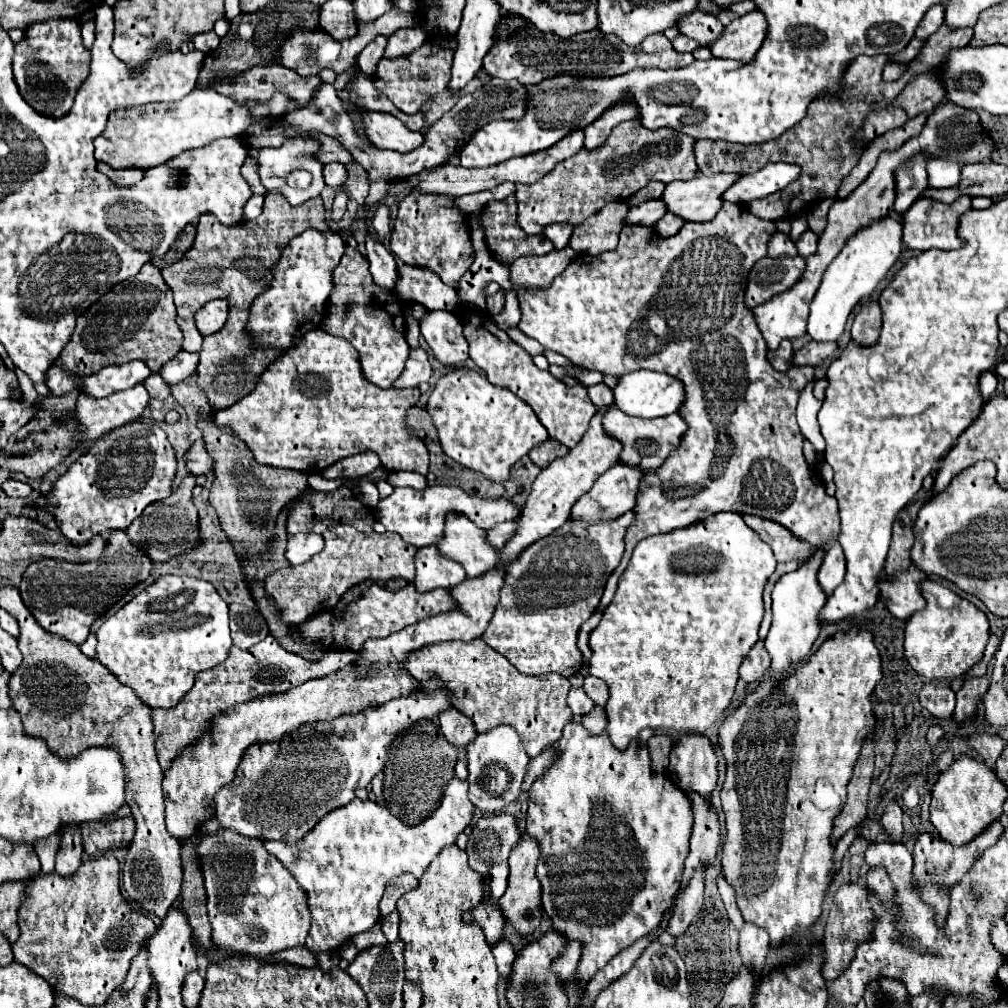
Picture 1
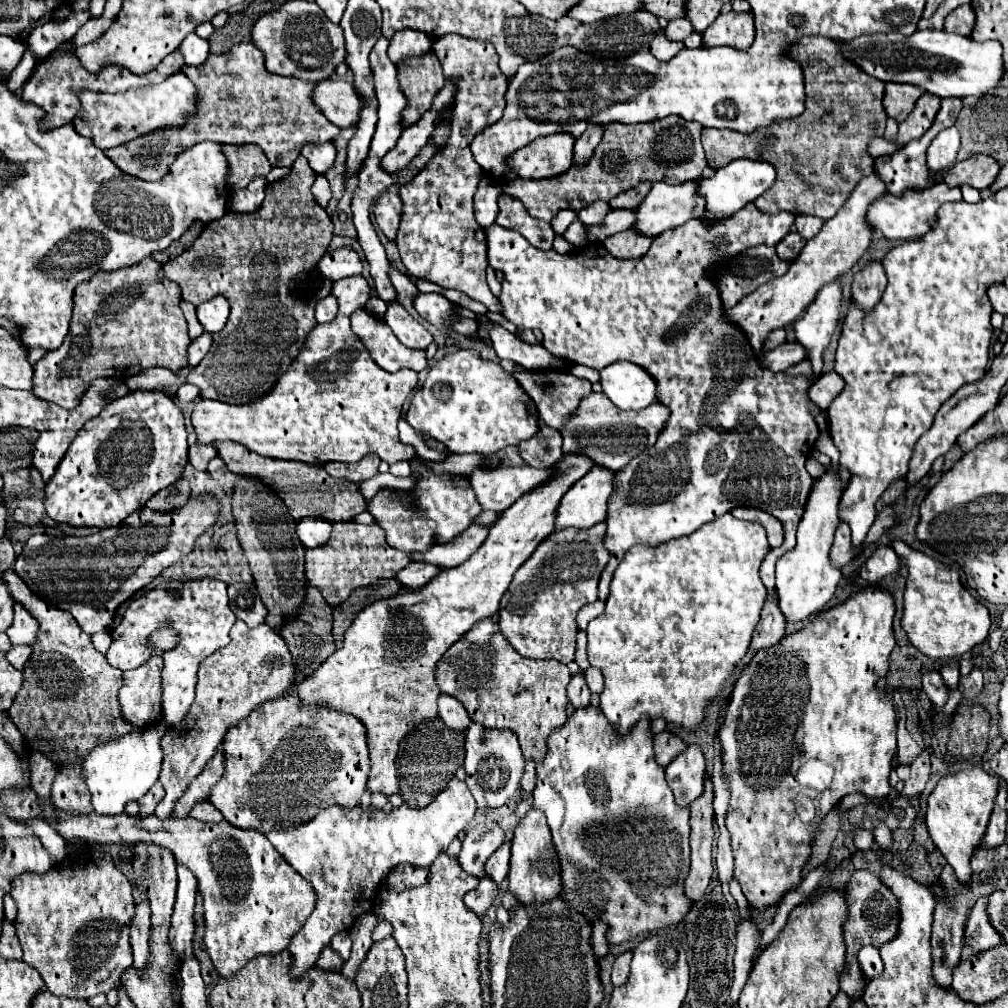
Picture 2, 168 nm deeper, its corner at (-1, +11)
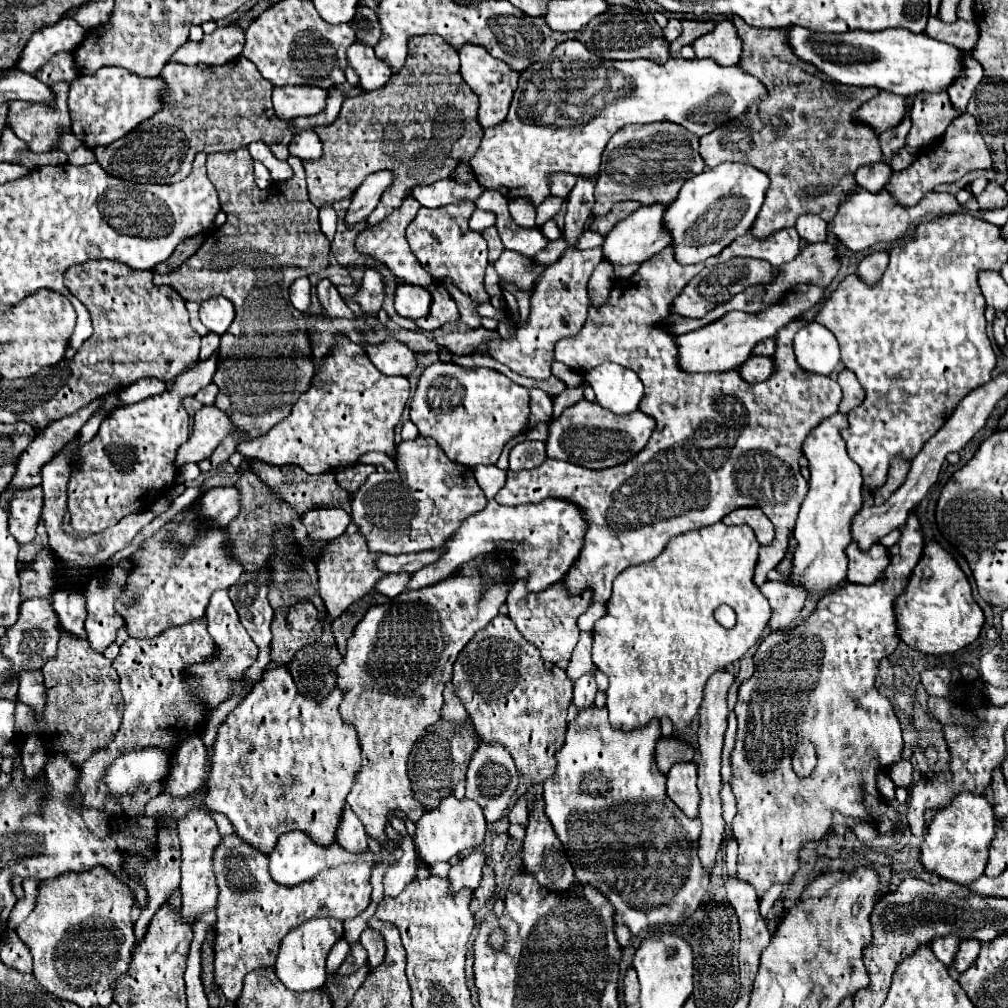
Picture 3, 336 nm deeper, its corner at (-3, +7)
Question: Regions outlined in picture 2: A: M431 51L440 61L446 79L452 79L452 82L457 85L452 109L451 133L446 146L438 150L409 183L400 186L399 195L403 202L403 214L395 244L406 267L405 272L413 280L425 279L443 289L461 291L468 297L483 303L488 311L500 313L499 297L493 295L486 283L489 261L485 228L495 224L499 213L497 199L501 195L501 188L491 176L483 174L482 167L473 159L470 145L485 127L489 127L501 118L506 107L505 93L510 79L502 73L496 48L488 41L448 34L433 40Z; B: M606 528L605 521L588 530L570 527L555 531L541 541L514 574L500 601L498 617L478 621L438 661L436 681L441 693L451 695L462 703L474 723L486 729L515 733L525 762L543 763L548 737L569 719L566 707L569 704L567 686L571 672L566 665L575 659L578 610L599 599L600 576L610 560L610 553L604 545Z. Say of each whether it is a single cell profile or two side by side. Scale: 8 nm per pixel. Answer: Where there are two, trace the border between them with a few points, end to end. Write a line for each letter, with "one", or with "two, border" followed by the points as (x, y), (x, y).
A: two, border (483, 174), (473, 194), (472, 207), (475, 220), (484, 228)
B: two, border (498, 617), (500, 632), (523, 656), (540, 659), (553, 658), (566, 664)

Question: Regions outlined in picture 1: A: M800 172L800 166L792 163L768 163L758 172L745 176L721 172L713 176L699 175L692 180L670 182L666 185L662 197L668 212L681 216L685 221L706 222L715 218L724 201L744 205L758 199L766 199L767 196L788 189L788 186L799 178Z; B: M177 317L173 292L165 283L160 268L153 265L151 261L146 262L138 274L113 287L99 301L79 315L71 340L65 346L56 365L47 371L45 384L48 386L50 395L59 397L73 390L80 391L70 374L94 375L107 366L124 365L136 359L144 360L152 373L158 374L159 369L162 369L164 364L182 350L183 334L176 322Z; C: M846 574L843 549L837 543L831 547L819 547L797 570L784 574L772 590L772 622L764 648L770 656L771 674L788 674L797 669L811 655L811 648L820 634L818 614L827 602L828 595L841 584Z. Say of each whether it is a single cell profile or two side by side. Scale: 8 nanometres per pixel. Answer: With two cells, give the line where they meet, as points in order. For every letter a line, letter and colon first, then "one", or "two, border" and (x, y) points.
A: two, border (741, 174), (722, 194), (724, 200)
B: one
C: two, border (826, 548), (816, 573), (816, 579), (822, 591), (827, 595)

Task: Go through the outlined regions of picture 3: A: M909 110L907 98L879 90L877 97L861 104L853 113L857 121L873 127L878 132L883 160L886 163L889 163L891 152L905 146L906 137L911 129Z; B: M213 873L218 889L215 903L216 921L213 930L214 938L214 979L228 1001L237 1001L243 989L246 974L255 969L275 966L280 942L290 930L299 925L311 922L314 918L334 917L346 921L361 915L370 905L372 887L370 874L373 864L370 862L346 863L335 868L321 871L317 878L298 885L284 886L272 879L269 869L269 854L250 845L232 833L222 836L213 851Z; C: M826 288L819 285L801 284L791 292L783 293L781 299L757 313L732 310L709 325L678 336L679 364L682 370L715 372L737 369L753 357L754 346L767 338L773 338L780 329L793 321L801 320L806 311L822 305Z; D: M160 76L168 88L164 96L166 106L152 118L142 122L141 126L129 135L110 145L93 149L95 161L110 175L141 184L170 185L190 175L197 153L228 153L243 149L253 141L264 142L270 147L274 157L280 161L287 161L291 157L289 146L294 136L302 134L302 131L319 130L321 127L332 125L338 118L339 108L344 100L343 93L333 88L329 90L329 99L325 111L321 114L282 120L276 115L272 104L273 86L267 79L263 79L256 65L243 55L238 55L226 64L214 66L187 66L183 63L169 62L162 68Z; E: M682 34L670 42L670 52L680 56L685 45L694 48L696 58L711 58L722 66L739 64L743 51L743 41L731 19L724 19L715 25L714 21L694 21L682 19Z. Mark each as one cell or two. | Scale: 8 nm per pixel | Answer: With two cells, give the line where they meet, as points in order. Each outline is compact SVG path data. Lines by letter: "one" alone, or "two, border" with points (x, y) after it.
A: two, border (907, 113), (896, 126), (879, 134)
B: one
C: one
D: one
E: two, border (715, 25), (708, 32), (702, 34), (693, 44)

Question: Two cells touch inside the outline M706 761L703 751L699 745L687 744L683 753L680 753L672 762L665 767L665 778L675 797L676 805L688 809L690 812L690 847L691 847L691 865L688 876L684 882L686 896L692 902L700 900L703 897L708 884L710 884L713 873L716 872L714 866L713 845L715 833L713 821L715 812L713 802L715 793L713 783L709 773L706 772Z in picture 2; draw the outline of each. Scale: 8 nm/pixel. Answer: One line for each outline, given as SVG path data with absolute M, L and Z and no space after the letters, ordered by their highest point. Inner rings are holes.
M687 744L683 753L680 753L665 767L665 778L675 797L676 805L689 809L690 804L704 792L706 761L699 745Z
M705 773L704 792L690 804L688 809L691 826L691 865L684 882L684 888L686 896L692 902L703 897L713 873L716 872L712 857L712 841L715 838L712 825L715 819L713 809L715 793L711 777L708 774Z

